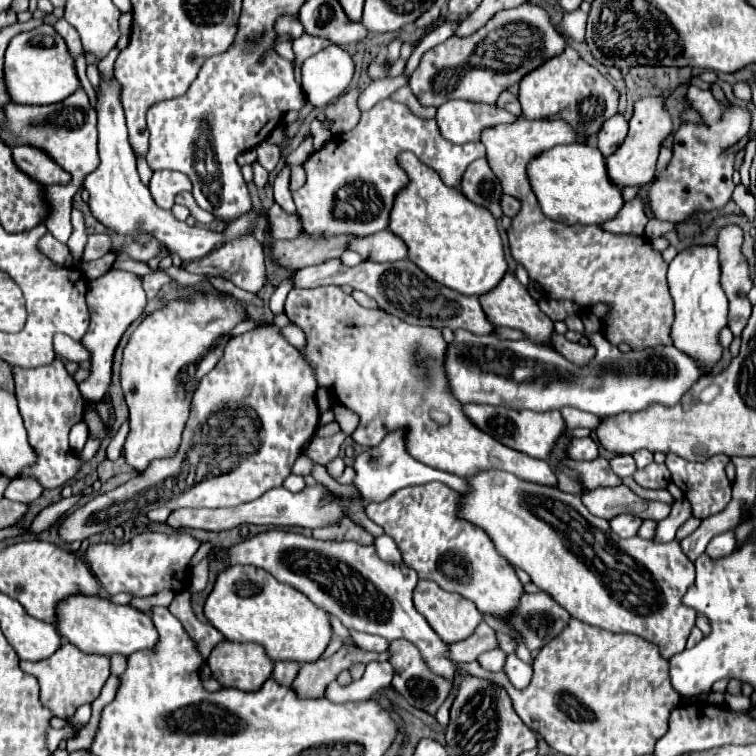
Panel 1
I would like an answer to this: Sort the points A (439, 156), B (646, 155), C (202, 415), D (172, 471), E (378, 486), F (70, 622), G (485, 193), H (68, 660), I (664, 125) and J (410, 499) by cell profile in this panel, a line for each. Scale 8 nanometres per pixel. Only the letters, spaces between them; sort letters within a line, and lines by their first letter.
A
B I
C D
E
F
G
H
J

